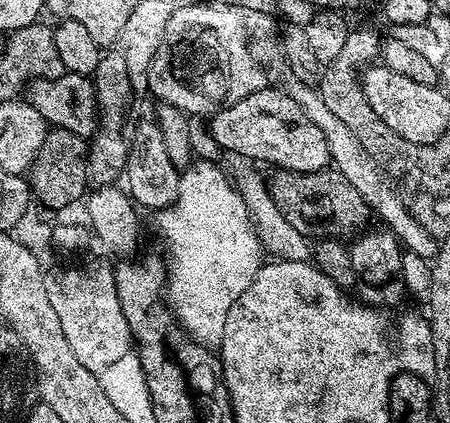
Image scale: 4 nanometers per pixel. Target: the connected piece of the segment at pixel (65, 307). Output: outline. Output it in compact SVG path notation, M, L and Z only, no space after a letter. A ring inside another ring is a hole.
M85 263L82 267L65 267L62 271L50 274L47 279L47 297L51 297L51 305L59 317L59 325L63 325L63 334L67 336L67 345L79 357L79 365L87 365L94 373L107 369L131 351L135 336L123 311L119 289L115 285L115 267L109 263Z

